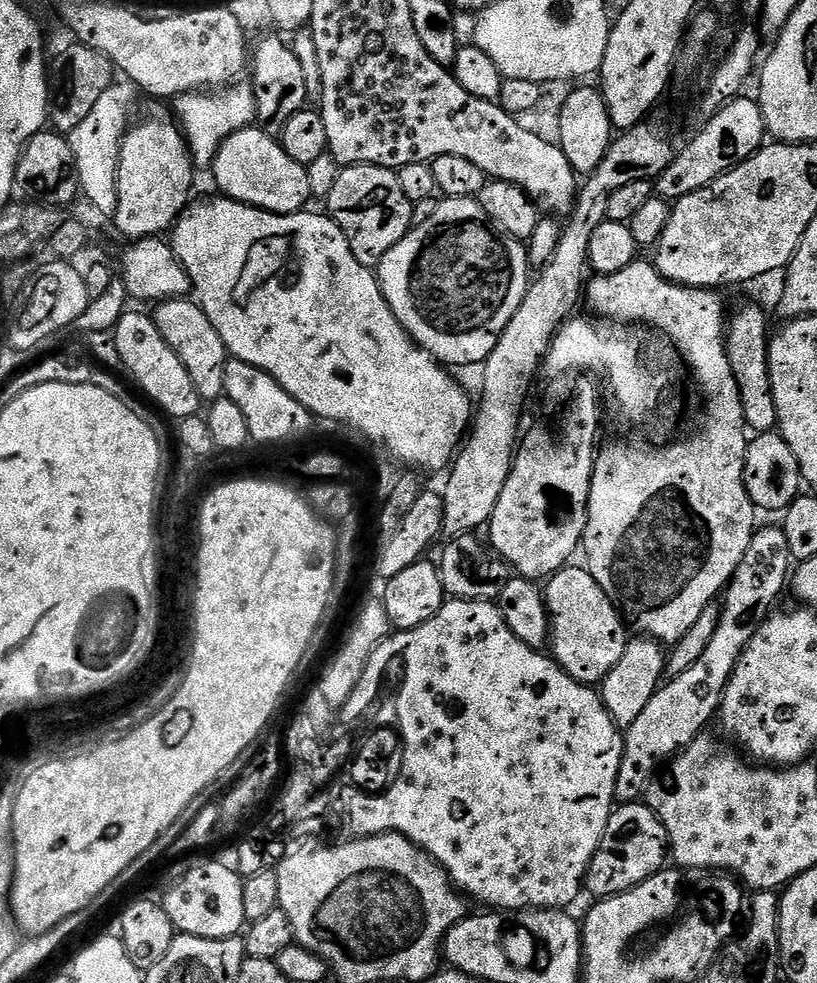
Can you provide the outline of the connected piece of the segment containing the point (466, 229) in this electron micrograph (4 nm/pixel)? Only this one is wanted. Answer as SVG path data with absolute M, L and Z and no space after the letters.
M450 196L441 199L436 205L434 214L430 214L430 218L426 218L426 222L415 225L412 231L406 234L406 238L402 238L402 242L398 242L398 246L394 246L394 250L390 250L390 254L386 254L386 258L382 258L382 262L378 265L380 289L390 306L390 310L394 310L394 314L398 318L400 325L435 360L439 360L445 366L457 364L460 368L466 367L467 364L480 366L487 360L488 355L494 350L494 346L498 342L502 330L506 330L510 318L514 318L514 310L518 310L518 306L522 306L522 298L526 298L526 290L530 283L528 272L530 273L530 265L528 263L527 247L521 241L515 240L513 236L505 236L492 223L491 218L486 214L486 210L482 210L479 199L470 196Z

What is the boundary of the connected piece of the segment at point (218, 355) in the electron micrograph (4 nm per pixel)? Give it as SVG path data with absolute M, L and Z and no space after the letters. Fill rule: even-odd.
M188 298L161 301L155 308L153 320L167 344L175 350L194 383L196 393L203 401L211 402L223 396L225 366L229 360L228 350L218 330L214 329L200 305Z

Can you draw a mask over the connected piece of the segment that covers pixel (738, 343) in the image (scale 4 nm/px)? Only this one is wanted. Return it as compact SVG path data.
M740 304L736 313L726 320L726 339L728 341L728 357L730 370L734 370L734 378L738 382L738 394L742 398L742 414L746 418L749 429L753 433L771 432L777 427L776 407L774 406L774 390L770 382L770 366L768 365L768 316L756 304Z

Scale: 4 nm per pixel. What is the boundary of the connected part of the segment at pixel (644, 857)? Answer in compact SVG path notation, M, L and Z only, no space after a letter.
M647 802L620 804L608 819L606 834L584 876L584 888L592 898L617 896L661 871L669 856L668 835L651 806Z

